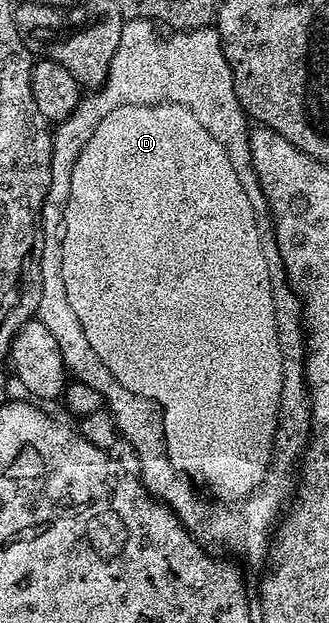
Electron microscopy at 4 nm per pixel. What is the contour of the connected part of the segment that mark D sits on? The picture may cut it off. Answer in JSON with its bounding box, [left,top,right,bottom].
[38,19,309,563]

